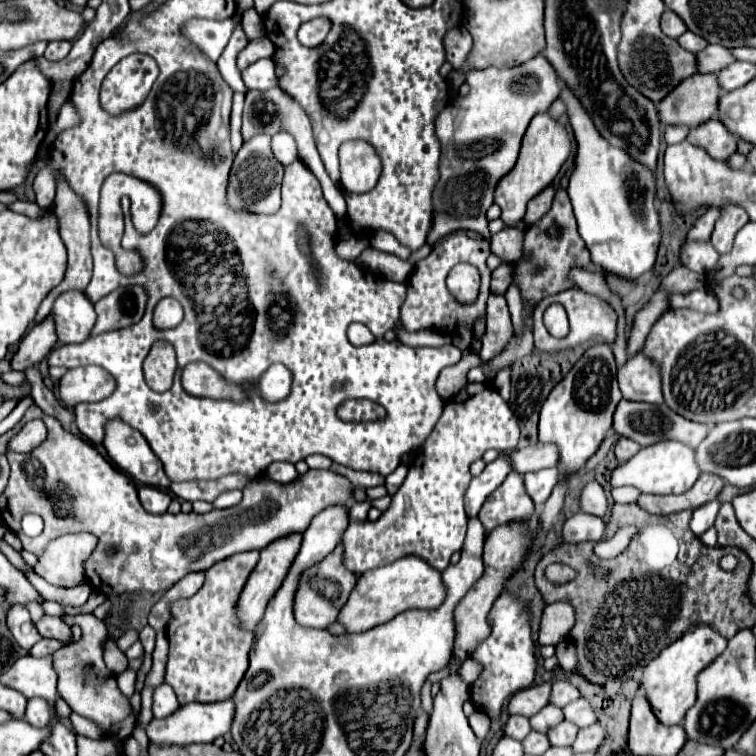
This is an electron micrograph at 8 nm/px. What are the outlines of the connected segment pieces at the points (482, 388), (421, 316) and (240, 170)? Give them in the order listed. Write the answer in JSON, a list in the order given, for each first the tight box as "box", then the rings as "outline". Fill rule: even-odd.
[{"box":[341,382,519,576],"outline":[[[469,382],[459,394],[447,400],[439,424],[435,424],[431,436],[425,440],[405,482],[393,494],[393,502],[381,518],[375,522],[349,522],[341,536],[345,568],[359,576],[407,554],[417,554],[443,572],[465,540],[467,514],[463,510],[463,494],[471,480],[471,462],[481,458],[489,448],[513,452],[517,442],[519,424],[509,404],[493,386]]]},{"box":[401,232,491,334],"outline":[[[453,232],[453,234],[445,236],[443,240],[439,240],[433,246],[433,252],[427,258],[415,262],[413,276],[407,282],[409,294],[407,294],[407,300],[405,300],[403,308],[401,308],[403,330],[417,332],[421,328],[437,328],[437,330],[445,330],[447,334],[453,334],[453,328],[457,328],[459,322],[473,324],[475,318],[485,312],[485,304],[487,304],[487,298],[489,298],[491,270],[485,264],[485,260],[487,260],[489,254],[491,254],[489,252],[489,242],[485,238],[471,238],[465,232]],[[459,262],[469,262],[469,264],[477,266],[477,270],[481,274],[481,290],[479,290],[479,296],[477,296],[477,300],[467,302],[467,304],[455,300],[455,296],[445,286],[445,278],[447,278],[449,270],[455,264],[459,264]]]},{"box":[227,134,285,214],"outline":[[[265,134],[253,136],[241,146],[241,150],[235,156],[229,176],[229,190],[227,190],[229,206],[235,210],[261,212],[261,214],[271,214],[279,210],[279,190],[283,182],[283,170],[285,166],[273,156],[271,136]]]}]

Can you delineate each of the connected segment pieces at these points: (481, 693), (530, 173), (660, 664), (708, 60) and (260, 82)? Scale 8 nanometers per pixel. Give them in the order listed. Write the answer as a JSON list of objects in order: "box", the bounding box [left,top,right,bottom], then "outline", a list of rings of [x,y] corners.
[{"box":[471,590,537,720],"outline":[[[503,590],[495,600],[489,612],[491,634],[481,640],[473,652],[473,660],[483,666],[479,678],[471,684],[471,700],[479,712],[485,712],[491,720],[499,718],[503,706],[511,700],[513,694],[525,690],[533,684],[537,672],[537,656],[535,656],[535,640],[531,636],[531,602],[523,600],[519,594]]]},{"box":[495,112,573,228],"outline":[[[539,112],[537,116],[533,116],[533,120],[523,136],[521,154],[519,154],[515,168],[499,180],[497,190],[495,190],[495,204],[501,206],[501,210],[503,210],[501,220],[507,224],[507,228],[513,228],[517,222],[521,222],[529,200],[533,200],[547,186],[551,186],[551,182],[559,174],[565,160],[571,156],[571,148],[573,148],[571,136],[559,120],[551,118],[549,112]]]},{"box":[641,626,727,724],"outline":[[[695,626],[687,630],[679,640],[661,650],[661,654],[645,668],[641,676],[641,686],[645,688],[645,696],[649,704],[663,724],[681,724],[687,710],[697,700],[697,676],[703,672],[723,650],[727,648],[727,638],[711,628],[711,626]]]},{"box":[697,44,735,72],"outline":[[[715,44],[707,46],[703,52],[697,54],[699,72],[719,72],[721,68],[727,68],[731,62],[735,62],[735,56],[731,56],[731,50]]]},{"box":[242,58,275,90],"outline":[[[261,58],[242,71],[242,78],[248,90],[269,90],[275,82],[275,70],[271,58]]]}]

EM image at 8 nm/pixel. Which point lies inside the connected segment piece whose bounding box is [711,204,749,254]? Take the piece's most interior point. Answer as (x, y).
(733, 218)

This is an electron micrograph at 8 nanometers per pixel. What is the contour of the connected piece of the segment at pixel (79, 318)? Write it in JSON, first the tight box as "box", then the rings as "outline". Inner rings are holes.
{"box":[75,290,95,344],"outline":[[[75,290],[75,344],[89,338],[91,328],[95,326],[93,302],[79,290]]]}

